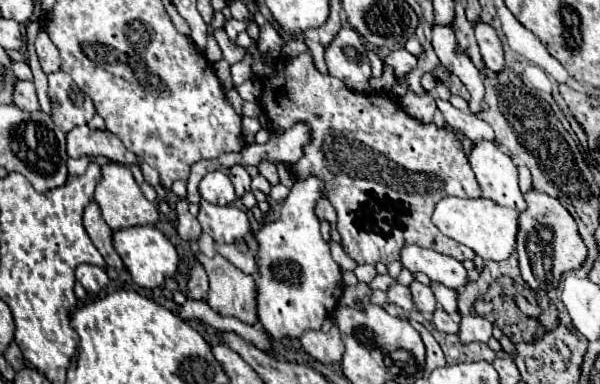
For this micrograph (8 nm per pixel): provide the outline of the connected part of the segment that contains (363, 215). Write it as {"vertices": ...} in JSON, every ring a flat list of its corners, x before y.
{"vertices":[[304,52,296,58,276,60,272,74,264,76,262,96,258,102,264,114,272,120,272,130,276,134,282,134,298,122,310,128,310,142,304,146,304,156,290,164,290,170,296,180,316,176,324,182,322,194,330,200,338,214,336,230,342,238,340,244,356,264,394,262,398,260,400,246,406,242,452,256,458,262,474,260,476,254,470,248,444,236,430,220,436,202,444,196,480,198,480,186,472,174,460,138,452,128,438,128,434,122,420,122,386,94,358,94,348,90,338,78,322,76,314,68,310,52]]}

